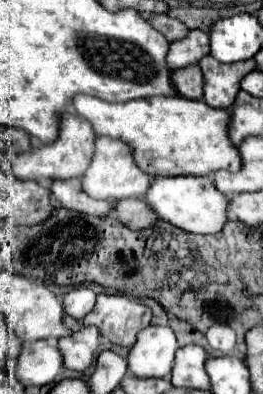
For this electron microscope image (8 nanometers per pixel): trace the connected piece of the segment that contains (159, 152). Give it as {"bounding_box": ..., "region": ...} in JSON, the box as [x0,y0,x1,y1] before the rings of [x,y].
{"bounding_box":[71,95,241,177],"region":[[[75,95],[71,103],[77,115],[85,117],[93,125],[95,135],[107,135],[125,141],[131,147],[137,167],[151,177],[207,175],[217,169],[237,171],[241,167],[241,157],[227,137],[227,109],[213,109],[201,99],[193,101],[171,95],[107,103],[91,95]]]}

